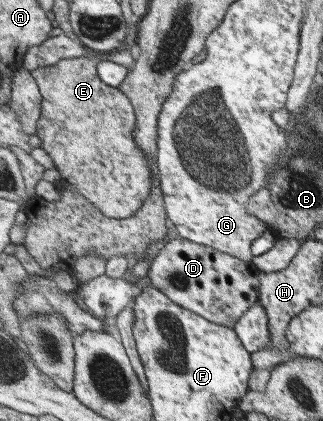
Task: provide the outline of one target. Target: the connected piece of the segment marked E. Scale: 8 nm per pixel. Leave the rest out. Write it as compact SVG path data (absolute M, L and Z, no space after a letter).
M90 58L64 59L56 65L33 71L43 94L42 116L36 135L42 142L42 148L55 160L62 178L110 218L130 218L151 197L154 189L153 172L149 156L144 156L142 147L134 140L134 128L137 126L135 106L123 90L108 86L100 78L98 64Z

